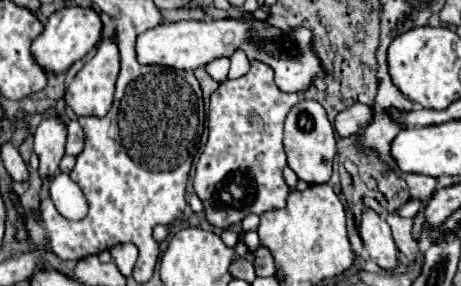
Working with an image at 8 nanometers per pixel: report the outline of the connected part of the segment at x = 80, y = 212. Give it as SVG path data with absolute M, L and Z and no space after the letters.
M60 173L50 180L50 196L58 212L70 220L82 220L88 214L88 202L69 174Z

